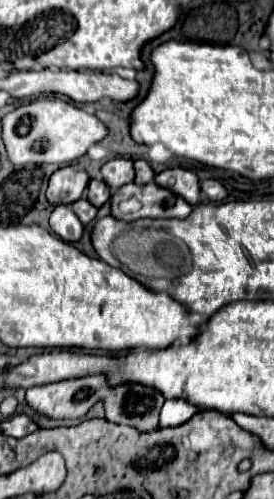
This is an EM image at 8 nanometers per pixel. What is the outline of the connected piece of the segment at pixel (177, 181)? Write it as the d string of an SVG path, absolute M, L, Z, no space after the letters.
M167 168L161 174L155 176L155 182L159 186L169 186L175 194L183 196L191 206L199 204L201 188L199 188L199 178L195 172L185 170L185 168Z

